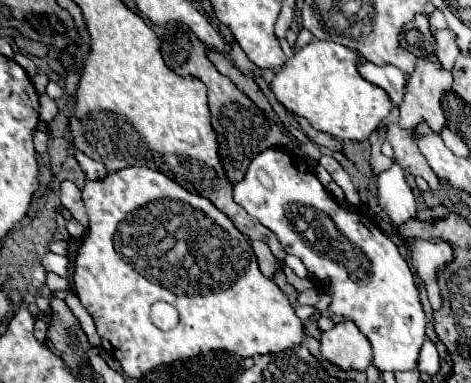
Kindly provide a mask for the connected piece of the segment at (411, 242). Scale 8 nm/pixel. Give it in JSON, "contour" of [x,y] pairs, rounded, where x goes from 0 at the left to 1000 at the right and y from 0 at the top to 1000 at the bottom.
{"contour":[[[864,621],[860,632],[864,632],[864,658],[873,674],[873,689],[877,689],[881,710],[890,715],[890,726],[902,736],[907,773],[911,773],[919,809],[928,809],[936,799],[936,773],[932,773],[924,721],[936,695],[945,695],[949,684],[962,679],[958,674],[962,653],[949,632],[907,632],[907,627],[890,627],[890,621]]]}

